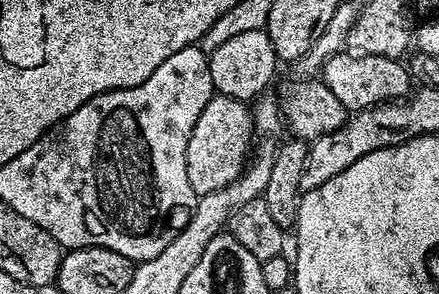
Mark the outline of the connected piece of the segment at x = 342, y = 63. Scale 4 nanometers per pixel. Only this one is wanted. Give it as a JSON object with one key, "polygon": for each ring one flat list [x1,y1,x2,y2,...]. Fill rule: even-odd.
{"polygon":[[345,49,324,60,322,82,349,112,355,113,377,103,399,100,413,90,414,80,409,68,402,64,400,59,392,59,389,55,361,55]]}

